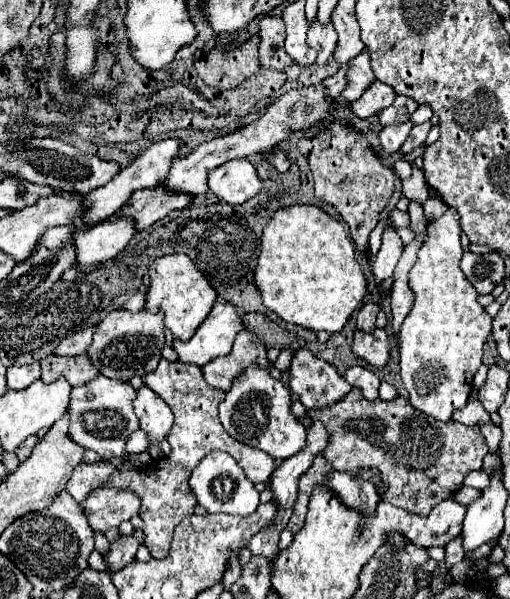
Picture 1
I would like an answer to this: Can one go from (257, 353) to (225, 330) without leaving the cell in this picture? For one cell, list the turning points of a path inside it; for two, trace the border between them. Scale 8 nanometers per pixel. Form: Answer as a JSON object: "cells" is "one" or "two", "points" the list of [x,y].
{"cells":"two","points":[[202,367],[219,356],[229,354],[237,334],[244,329]]}

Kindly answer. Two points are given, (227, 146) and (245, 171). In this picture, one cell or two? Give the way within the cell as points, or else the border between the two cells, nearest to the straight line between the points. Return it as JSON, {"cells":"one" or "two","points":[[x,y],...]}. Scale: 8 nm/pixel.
{"cells":"two","points":[[208,189],[208,171],[218,168],[219,166],[225,164],[225,162],[230,162],[231,160],[251,160]]}

